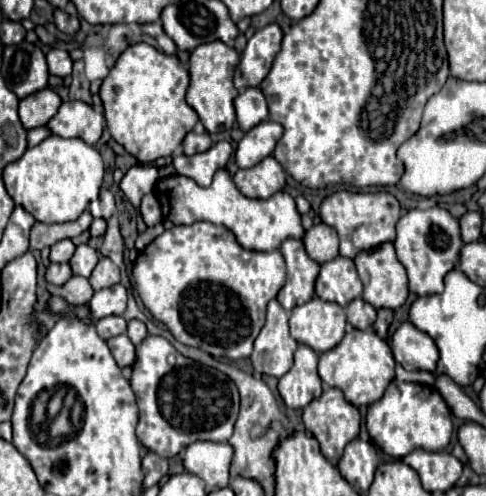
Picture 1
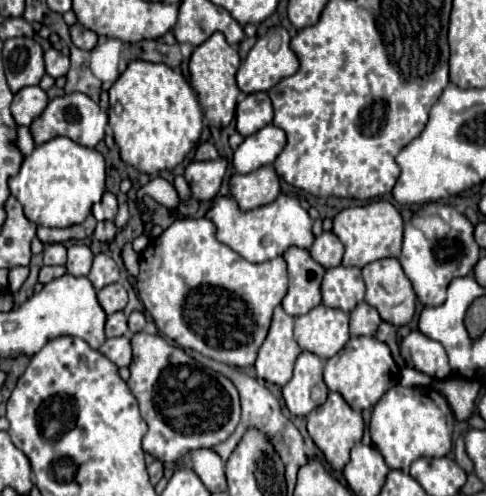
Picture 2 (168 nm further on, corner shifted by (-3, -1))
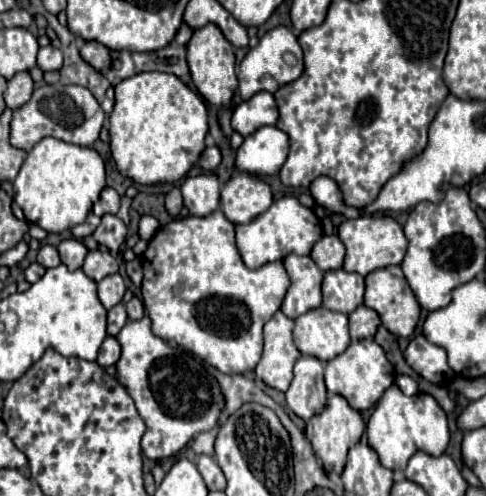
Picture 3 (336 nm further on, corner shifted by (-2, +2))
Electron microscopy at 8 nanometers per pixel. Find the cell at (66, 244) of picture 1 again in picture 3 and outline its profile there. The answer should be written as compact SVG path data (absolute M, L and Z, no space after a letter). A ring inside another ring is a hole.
M43 245L43 247L39 249L37 263L41 263L41 265L43 265L43 267L47 267L47 269L49 269L49 267L57 267L57 265L61 263L57 247L53 247L53 245Z

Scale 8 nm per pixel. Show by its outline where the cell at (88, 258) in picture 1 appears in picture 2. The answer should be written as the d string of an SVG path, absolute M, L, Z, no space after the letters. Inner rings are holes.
M72 244L68 248L68 262L66 262L66 270L72 276L86 276L90 272L94 254L90 252L90 248L86 244Z

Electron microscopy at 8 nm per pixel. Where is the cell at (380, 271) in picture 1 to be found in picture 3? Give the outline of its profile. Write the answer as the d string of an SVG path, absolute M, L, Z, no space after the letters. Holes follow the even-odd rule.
M387 265L383 269L375 269L365 277L365 305L375 309L381 317L381 323L397 337L409 337L415 331L415 325L419 321L419 303L401 271L399 265Z

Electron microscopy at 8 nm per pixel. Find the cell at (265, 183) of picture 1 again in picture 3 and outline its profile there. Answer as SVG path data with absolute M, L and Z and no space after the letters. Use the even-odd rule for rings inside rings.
M235 173L221 189L221 209L231 223L249 223L271 203L269 183L251 173Z

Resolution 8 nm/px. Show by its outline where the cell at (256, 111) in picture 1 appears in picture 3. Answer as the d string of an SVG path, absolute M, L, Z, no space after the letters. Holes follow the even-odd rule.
M259 91L251 99L235 107L231 127L243 137L247 137L249 133L253 133L263 125L275 125L277 117L279 117L279 111L277 111L275 97L267 91Z

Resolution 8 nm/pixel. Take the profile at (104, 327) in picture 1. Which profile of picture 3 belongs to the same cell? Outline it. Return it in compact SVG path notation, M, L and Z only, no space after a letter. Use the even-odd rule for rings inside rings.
M123 303L109 309L109 315L107 315L107 333L109 335L117 335L125 327L125 323L127 323L127 313L125 313Z

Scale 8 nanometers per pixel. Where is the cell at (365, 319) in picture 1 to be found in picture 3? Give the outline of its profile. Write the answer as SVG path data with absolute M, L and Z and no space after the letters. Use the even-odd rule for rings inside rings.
M359 305L351 315L349 315L349 333L351 333L351 339L365 339L365 337L373 337L377 327L379 327L379 315L365 307L365 305Z

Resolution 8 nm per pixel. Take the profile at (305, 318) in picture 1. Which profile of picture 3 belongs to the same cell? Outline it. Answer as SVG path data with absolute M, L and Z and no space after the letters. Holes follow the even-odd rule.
M325 307L311 309L295 319L293 339L303 355L329 361L349 345L347 315Z

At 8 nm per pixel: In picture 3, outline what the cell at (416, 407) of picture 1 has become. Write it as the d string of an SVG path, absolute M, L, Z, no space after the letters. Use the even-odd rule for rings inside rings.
M391 385L379 399L379 403L367 423L367 437L369 437L369 445L377 451L381 463L387 469L403 471L407 467L409 457L415 451L425 451L435 457L445 453L445 447L449 443L447 415L439 407L439 403L435 401L433 395L417 393L417 395L407 397L397 385Z

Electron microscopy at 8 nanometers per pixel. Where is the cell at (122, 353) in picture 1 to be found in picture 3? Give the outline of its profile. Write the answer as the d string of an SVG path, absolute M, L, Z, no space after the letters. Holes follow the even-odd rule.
M107 337L103 341L103 345L101 345L101 349L99 349L99 357L97 357L99 365L103 365L103 367L115 365L119 361L119 357L121 357L121 345L119 345L119 341L115 337Z

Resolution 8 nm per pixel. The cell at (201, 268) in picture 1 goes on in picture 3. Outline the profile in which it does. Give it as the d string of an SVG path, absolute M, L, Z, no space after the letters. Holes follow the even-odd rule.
M217 209L205 217L189 215L183 219L173 219L161 227L141 255L141 263L143 305L157 337L163 341L175 341L179 347L195 353L223 373L245 373L255 369L263 351L263 325L281 307L289 285L289 277L281 261L249 269L239 259L233 223L221 209Z

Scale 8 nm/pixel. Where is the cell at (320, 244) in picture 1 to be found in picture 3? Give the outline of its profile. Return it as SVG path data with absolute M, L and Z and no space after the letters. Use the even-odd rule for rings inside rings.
M323 235L311 249L311 259L323 269L339 269L343 265L345 257L345 245L337 235Z

